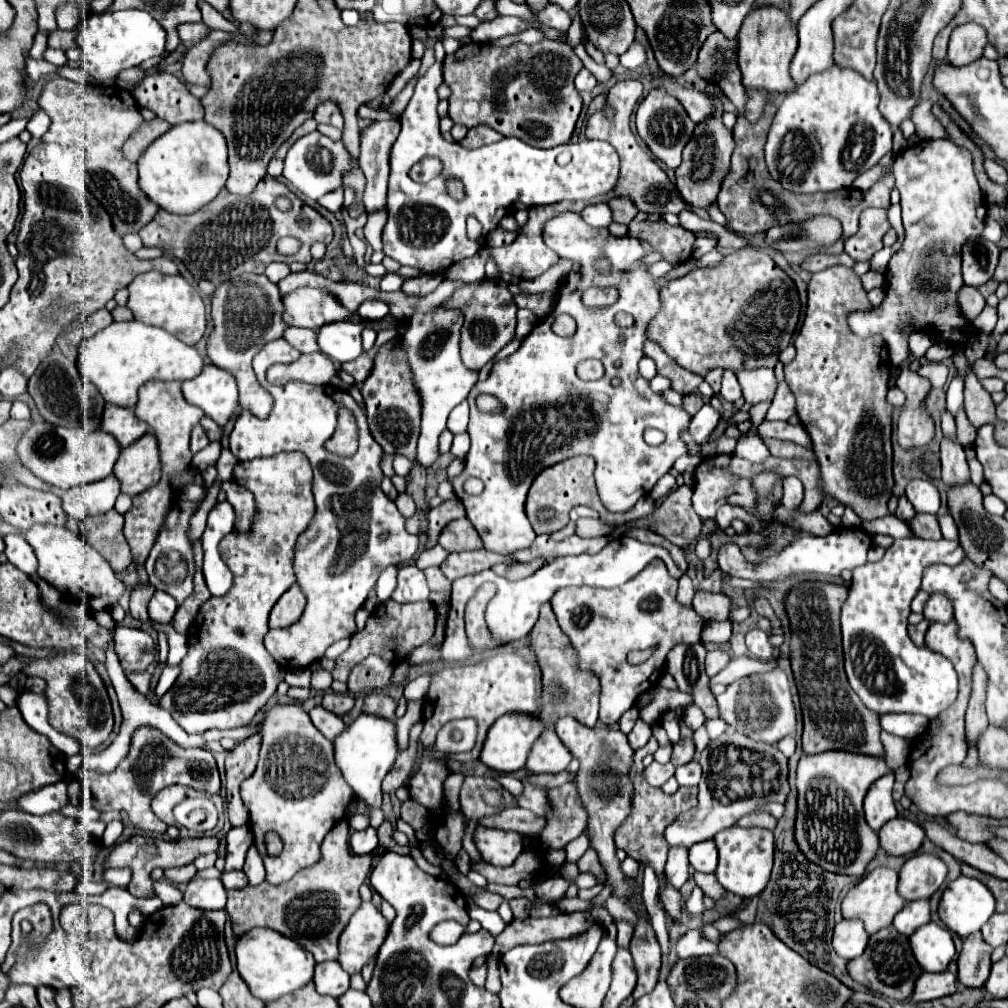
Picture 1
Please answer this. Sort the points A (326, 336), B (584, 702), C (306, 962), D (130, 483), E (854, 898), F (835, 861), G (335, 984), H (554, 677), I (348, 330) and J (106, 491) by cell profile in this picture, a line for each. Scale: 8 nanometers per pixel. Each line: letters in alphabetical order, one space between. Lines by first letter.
A I
B H
C
D
E
F
G
J

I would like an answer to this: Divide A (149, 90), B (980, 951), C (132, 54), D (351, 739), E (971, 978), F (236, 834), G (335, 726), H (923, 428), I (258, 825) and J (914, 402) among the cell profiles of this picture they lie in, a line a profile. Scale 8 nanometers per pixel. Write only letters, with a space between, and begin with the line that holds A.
A
B E
C
D
F
G
H J
I

